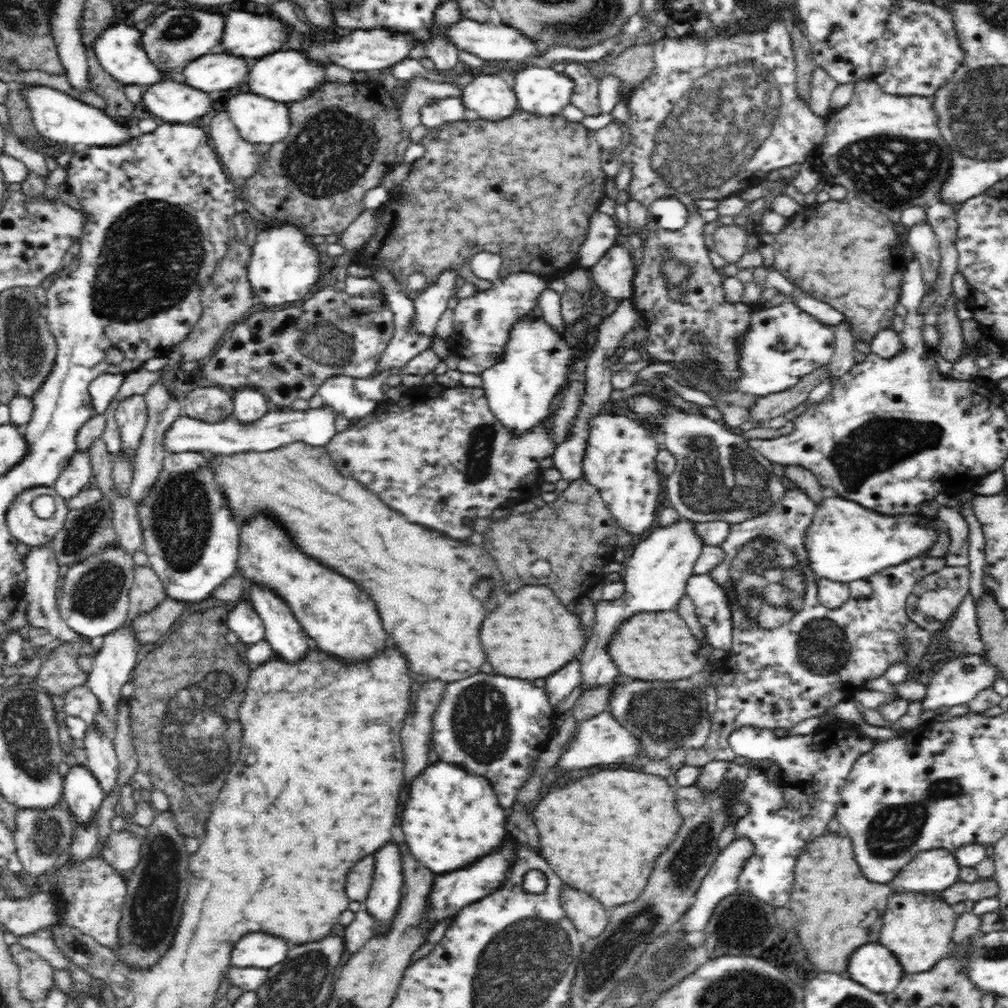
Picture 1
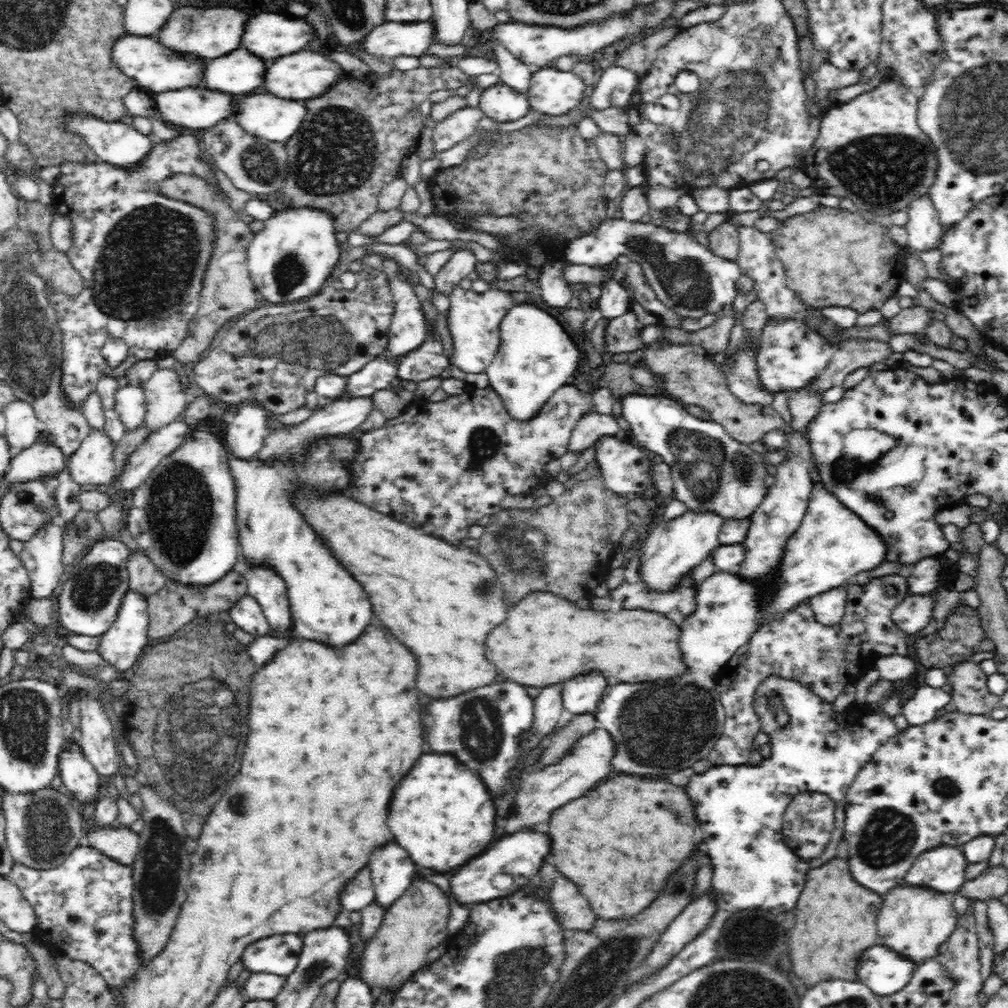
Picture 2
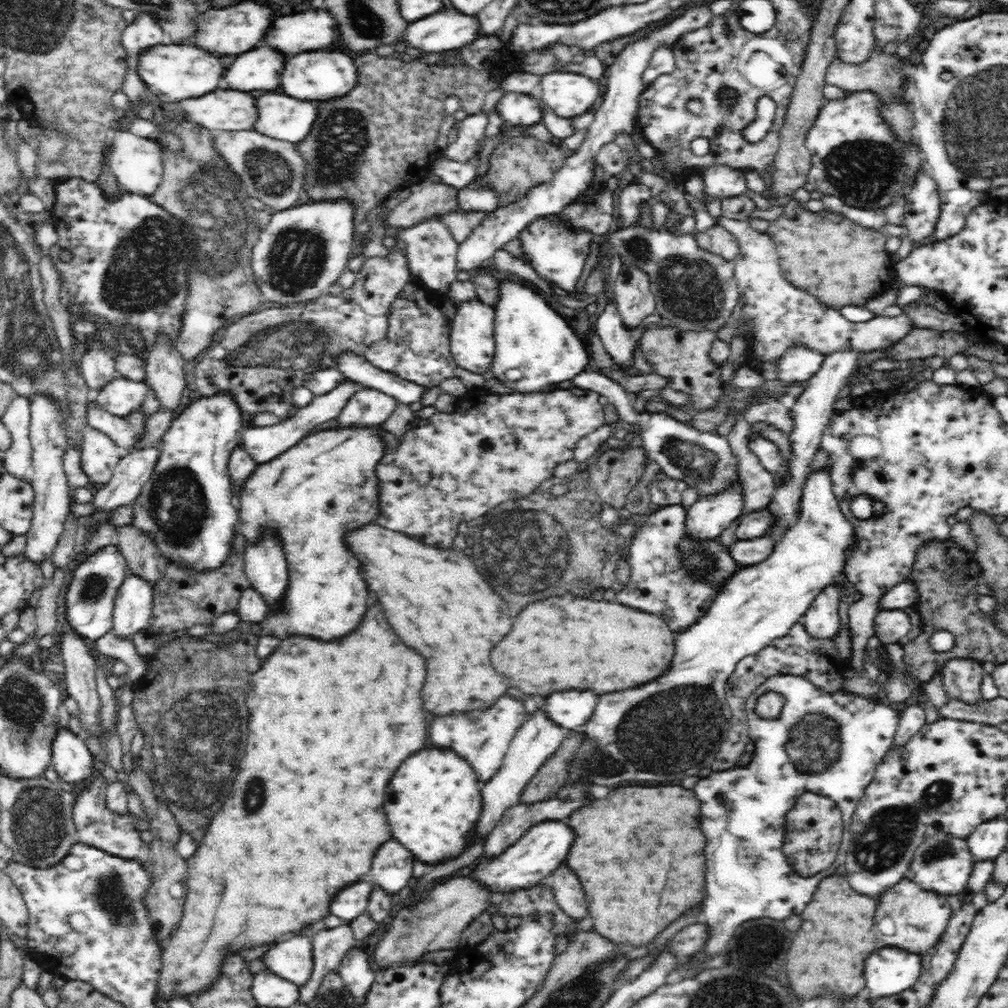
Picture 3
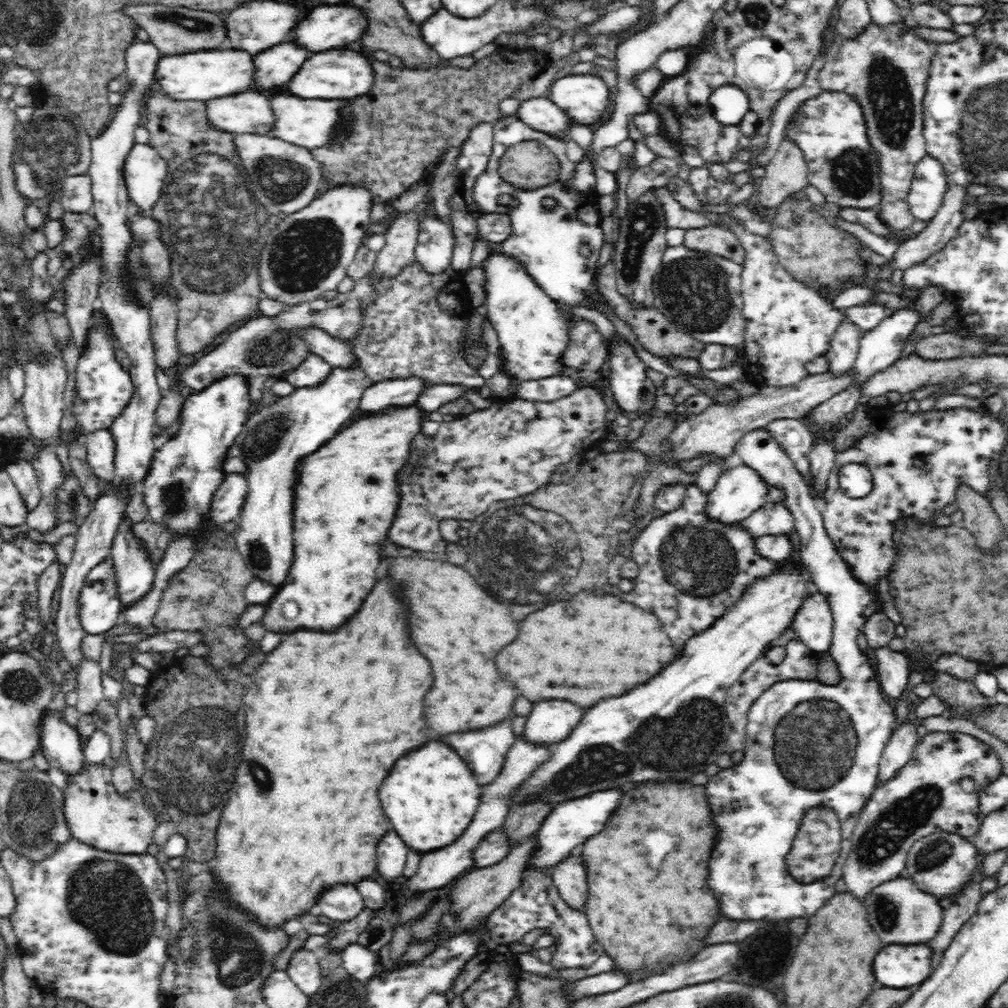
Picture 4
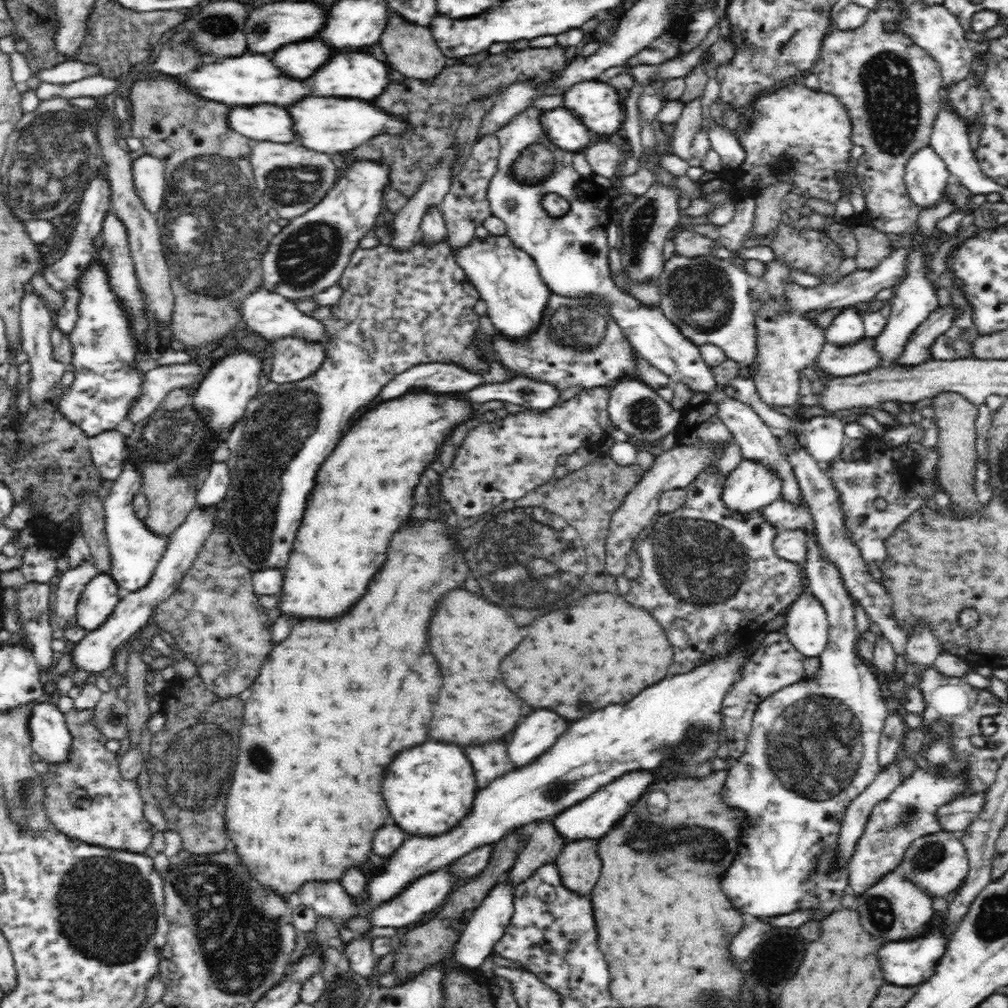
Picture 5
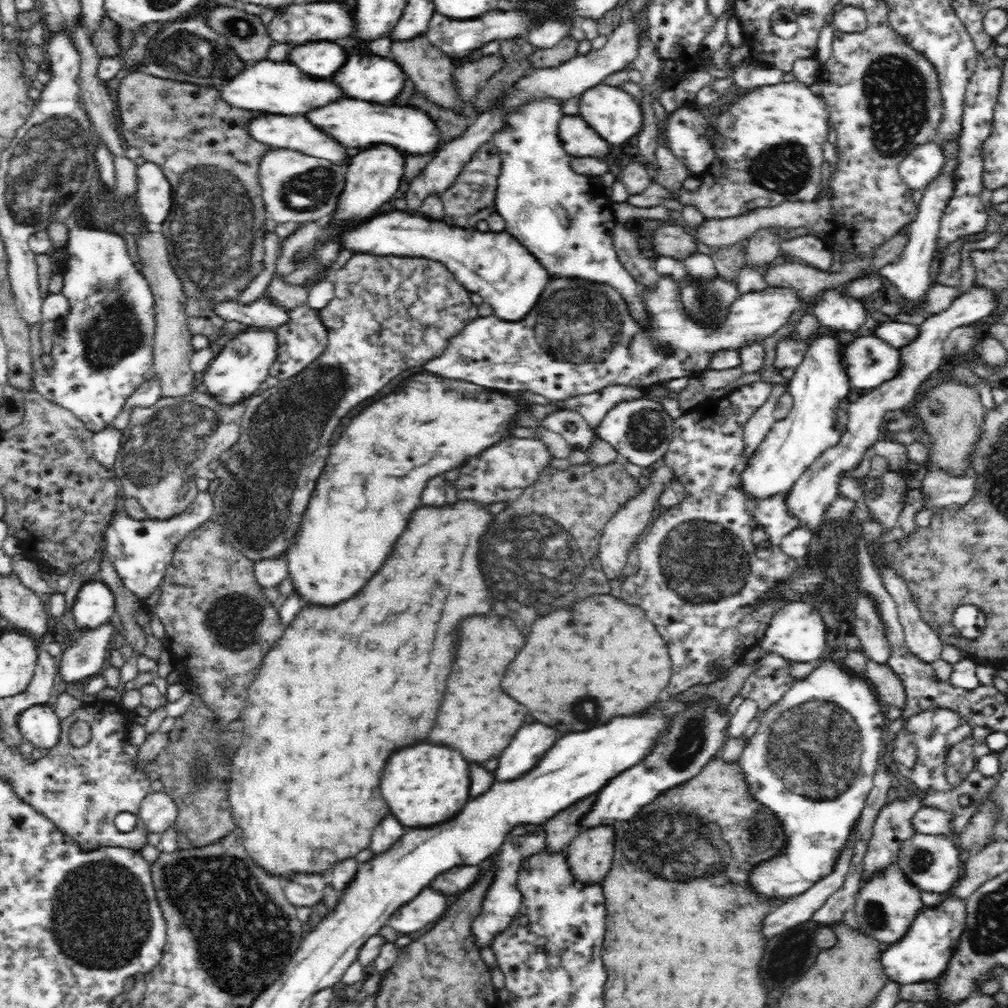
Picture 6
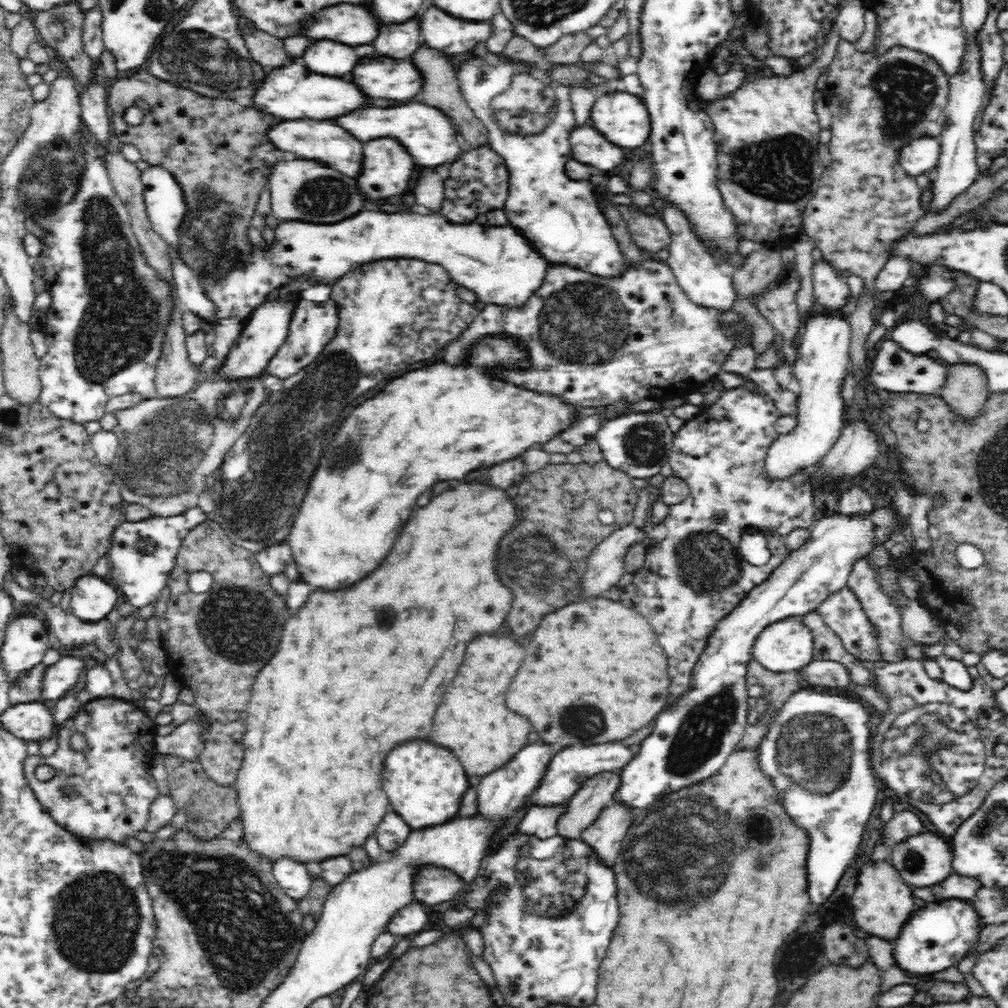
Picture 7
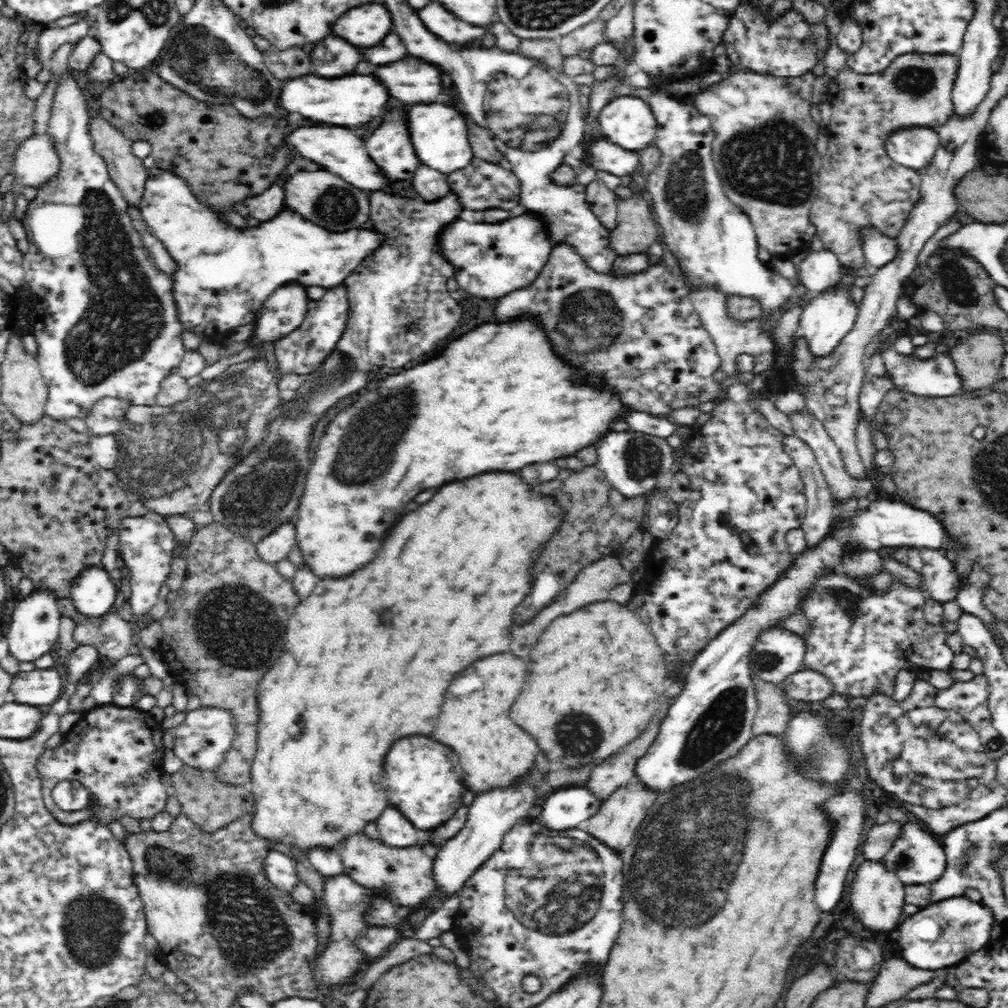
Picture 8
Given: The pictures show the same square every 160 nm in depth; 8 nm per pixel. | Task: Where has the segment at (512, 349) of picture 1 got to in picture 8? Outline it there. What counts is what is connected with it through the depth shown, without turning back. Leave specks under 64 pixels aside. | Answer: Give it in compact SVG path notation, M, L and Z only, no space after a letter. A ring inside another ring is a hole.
M160 168L148 169L143 197L139 204L143 219L176 262L176 270L171 274L174 282L175 303L178 306L179 321L185 330L195 332L201 340L209 340L224 345L232 328L252 322L256 311L272 294L274 289L290 283L304 286L332 288L342 284L344 279L376 248L384 244L384 237L369 225L348 230L348 232L328 232L284 208L272 220L260 226L234 230L228 223L220 221L216 214L204 203L198 201L188 183L175 172ZM521 212L501 223L474 222L463 219L448 224L441 232L439 246L452 264L459 288L480 298L500 298L530 286L551 254L553 243L532 213Z

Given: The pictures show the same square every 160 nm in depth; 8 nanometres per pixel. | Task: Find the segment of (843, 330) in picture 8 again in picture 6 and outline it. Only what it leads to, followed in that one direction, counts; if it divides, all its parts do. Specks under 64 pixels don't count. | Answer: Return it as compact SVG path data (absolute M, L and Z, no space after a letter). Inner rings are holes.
M836 332L822 334L808 345L802 362L795 368L794 375L789 380L789 393L793 398L790 414L774 422L766 438L762 440L760 446L750 456L744 470L741 471L740 490L748 500L768 500L775 494L787 494L820 454L839 443L842 434L836 429L836 418L838 418L836 408L838 405L844 405L854 390L849 384L848 375L842 365L842 346Z

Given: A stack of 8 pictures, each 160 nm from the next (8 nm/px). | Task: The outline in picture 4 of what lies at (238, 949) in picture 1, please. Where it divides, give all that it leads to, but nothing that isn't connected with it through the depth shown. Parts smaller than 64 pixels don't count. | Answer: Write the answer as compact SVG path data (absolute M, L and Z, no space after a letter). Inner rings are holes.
M300 948L290 954L291 958L287 962L288 968L285 970L292 982L309 997L316 994L322 986L321 966L319 959L312 951Z

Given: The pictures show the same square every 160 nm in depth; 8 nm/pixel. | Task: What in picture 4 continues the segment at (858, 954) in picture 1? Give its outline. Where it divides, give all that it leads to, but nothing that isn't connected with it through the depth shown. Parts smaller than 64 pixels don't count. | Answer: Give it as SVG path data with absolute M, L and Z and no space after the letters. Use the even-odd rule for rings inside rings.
M927 945L886 946L874 960L874 976L892 989L919 985L931 973L932 954Z

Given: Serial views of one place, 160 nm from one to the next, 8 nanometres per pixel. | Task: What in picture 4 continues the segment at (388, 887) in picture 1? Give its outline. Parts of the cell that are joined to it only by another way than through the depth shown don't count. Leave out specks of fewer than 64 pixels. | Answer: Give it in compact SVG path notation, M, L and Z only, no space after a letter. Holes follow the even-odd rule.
M388 830L388 834L378 842L378 872L392 886L397 886L404 880L402 870L406 856L408 856L408 846L400 842L398 834L392 834L392 830Z

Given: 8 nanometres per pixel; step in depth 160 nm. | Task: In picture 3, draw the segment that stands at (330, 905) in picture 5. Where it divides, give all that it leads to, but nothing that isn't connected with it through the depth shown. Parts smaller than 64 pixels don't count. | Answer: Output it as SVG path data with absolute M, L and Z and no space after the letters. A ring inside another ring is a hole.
M354 882L348 888L340 890L338 898L332 902L332 914L340 917L345 923L352 921L360 914L365 914L368 901L376 888L374 882Z

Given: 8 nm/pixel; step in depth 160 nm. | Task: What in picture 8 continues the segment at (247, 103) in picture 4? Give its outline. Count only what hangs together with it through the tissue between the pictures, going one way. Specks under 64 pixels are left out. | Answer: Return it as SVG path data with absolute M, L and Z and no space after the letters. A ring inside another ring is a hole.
M303 126L286 137L287 143L305 159L321 165L323 170L336 174L360 190L372 190L373 193L382 191L391 194L391 184L384 182L381 171L368 156L364 142L354 134L354 130L336 128L336 126L334 128L332 126Z

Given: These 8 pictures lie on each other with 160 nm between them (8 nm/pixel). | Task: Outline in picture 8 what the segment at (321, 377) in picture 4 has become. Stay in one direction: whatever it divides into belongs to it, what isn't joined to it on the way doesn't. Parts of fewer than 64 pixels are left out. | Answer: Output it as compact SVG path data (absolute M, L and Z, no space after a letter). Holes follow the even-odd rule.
M344 283L326 289L320 300L309 300L304 322L278 342L273 342L280 372L304 375L312 373L316 366L327 360L330 352L336 348L338 340L346 330L348 314L349 304Z

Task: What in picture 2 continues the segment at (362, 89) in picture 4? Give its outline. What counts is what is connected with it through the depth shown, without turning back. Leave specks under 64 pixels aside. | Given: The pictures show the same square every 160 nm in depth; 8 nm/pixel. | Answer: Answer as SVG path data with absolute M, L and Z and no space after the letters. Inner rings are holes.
M298 50L292 56L282 56L276 58L270 66L266 66L264 72L264 88L266 93L274 94L282 100L308 100L308 98L316 98L320 94L324 94L324 90L328 90L334 82L340 82L338 78L342 76L340 68L328 60L326 56L318 54L318 52L310 52L310 50Z

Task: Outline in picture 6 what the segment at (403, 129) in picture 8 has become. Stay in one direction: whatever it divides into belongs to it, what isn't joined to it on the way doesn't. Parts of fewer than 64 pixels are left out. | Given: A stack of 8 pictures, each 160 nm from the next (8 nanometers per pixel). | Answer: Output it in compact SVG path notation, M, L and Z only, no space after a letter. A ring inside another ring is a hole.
M381 143L376 148L356 152L356 156L352 156L348 163L344 190L338 196L336 210L328 219L312 221L307 226L300 227L294 236L284 242L282 254L274 267L282 279L294 285L310 286L310 281L314 284L313 280L327 271L339 257L344 248L343 234L346 230L370 220L380 210L380 206L401 194L399 189L404 177L404 168L404 155L394 146Z

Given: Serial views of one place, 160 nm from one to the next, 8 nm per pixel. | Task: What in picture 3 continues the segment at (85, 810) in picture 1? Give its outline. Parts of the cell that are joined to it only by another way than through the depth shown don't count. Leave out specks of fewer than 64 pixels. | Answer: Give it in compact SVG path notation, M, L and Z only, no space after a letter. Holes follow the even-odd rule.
M62 728L54 739L53 757L51 767L58 773L60 780L73 784L73 786L80 786L86 782L86 778L90 780L94 776L94 757L92 752L86 748L86 743L81 735L75 735L68 728Z

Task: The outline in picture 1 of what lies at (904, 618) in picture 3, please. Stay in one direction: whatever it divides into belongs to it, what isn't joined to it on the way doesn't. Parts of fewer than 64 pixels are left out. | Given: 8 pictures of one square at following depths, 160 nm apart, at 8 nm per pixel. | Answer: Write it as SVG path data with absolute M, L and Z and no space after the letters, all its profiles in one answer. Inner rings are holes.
M946 565L938 572L924 576L908 598L908 615L926 630L936 631L944 628L952 619L961 602L969 594L971 572L967 566Z

